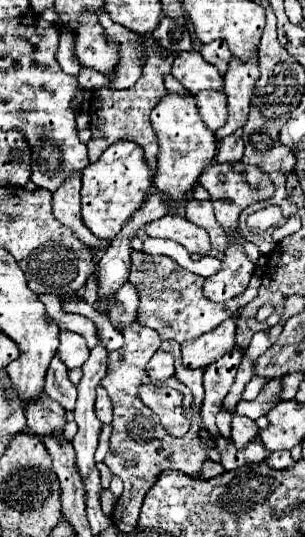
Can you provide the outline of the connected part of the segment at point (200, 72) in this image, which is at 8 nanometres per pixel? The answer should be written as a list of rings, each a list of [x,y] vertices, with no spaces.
[[[197,51],[179,53],[179,57],[173,61],[171,73],[191,93],[199,93],[203,89],[223,91],[223,75],[217,71],[215,65],[209,65]]]

